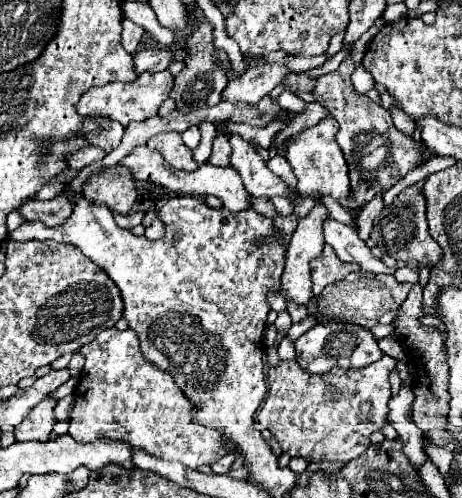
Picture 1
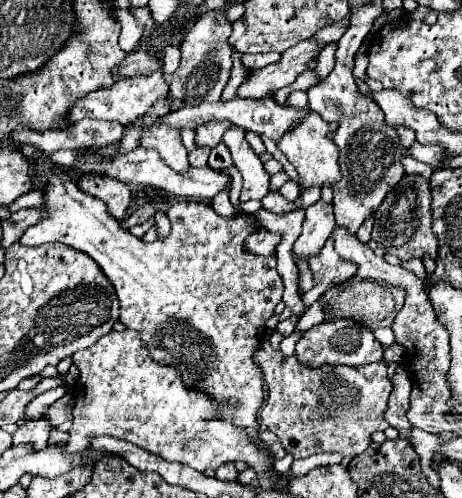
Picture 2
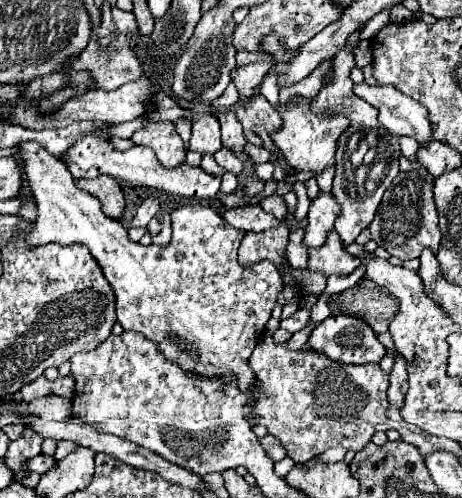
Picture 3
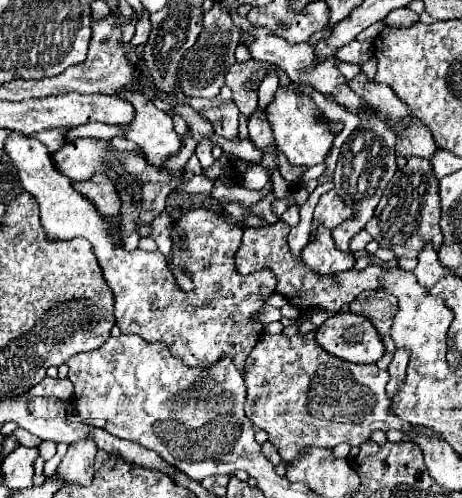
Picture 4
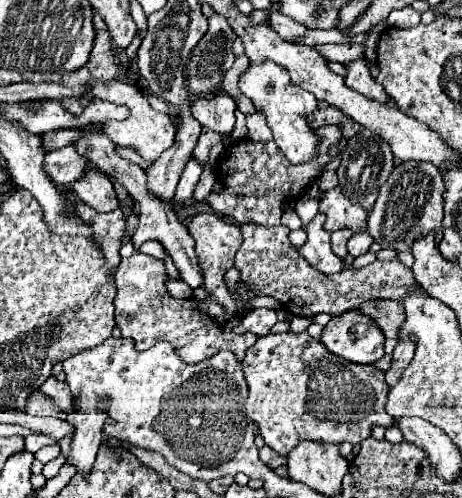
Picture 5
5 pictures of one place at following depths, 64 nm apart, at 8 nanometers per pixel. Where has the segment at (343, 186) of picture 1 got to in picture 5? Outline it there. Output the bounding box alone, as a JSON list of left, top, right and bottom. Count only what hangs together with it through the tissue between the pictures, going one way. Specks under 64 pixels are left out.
[240,60,318,164]

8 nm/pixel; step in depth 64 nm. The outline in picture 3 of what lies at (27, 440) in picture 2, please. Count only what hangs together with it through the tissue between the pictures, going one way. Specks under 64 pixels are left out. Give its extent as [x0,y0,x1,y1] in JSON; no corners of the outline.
[4,428,44,482]

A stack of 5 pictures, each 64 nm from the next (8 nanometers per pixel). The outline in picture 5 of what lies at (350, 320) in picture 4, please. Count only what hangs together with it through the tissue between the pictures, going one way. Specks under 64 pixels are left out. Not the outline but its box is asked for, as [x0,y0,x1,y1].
[322,310,384,364]

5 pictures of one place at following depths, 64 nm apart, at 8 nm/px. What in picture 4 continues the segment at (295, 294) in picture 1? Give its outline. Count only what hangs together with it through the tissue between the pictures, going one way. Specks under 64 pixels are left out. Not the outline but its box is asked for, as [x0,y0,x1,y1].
[312,190,356,228]

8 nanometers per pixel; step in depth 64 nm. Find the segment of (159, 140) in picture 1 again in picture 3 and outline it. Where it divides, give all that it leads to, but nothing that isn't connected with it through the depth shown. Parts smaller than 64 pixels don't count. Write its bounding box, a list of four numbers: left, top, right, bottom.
[130,122,186,168]

